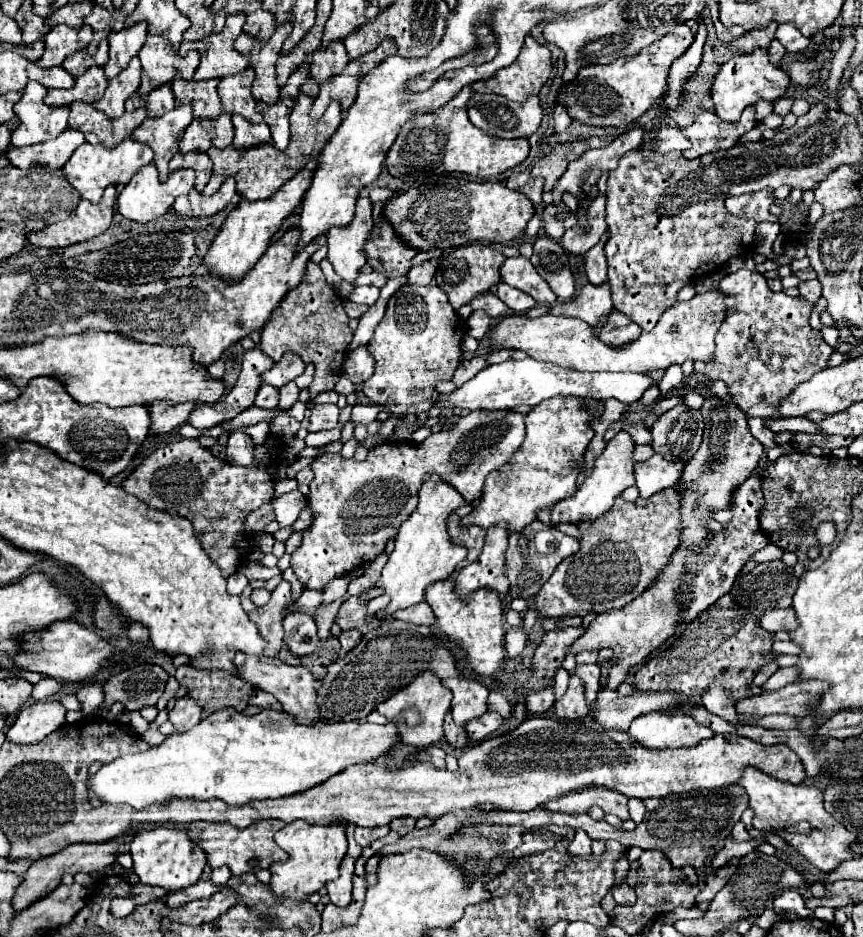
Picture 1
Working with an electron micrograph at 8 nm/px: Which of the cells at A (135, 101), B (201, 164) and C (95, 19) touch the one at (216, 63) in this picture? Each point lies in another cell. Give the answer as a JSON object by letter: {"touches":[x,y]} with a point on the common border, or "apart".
{"A":"apart","B":"apart","C":"apart"}

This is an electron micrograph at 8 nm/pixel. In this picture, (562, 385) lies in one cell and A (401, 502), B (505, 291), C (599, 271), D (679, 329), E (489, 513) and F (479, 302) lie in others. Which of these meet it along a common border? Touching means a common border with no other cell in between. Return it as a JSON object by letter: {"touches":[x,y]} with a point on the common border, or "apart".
{"A":{"touches":[491,410]},"B":"apart","C":"apart","D":{"touches":[585,371]},"E":{"touches":[555,396]},"F":"apart"}

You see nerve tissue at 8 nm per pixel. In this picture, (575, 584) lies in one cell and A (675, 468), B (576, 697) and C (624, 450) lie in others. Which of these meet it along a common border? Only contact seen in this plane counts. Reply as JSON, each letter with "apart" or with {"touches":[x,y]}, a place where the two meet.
{"A":{"touches":[661,490]},"B":"apart","C":{"touches":[600,514]}}

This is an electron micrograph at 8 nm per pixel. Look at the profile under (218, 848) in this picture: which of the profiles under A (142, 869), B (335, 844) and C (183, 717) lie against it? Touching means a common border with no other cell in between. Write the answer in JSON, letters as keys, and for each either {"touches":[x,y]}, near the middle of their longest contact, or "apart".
{"A":{"touches":[196,845]},"B":{"touches":[280,847]},"C":"apart"}

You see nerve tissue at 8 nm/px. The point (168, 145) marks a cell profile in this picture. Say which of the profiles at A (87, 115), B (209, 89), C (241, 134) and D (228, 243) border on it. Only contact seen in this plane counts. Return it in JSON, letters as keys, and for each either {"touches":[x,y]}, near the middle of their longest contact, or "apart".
{"A":{"touches":[138,126]},"B":{"touches":[191,107]},"C":"apart","D":"apart"}

